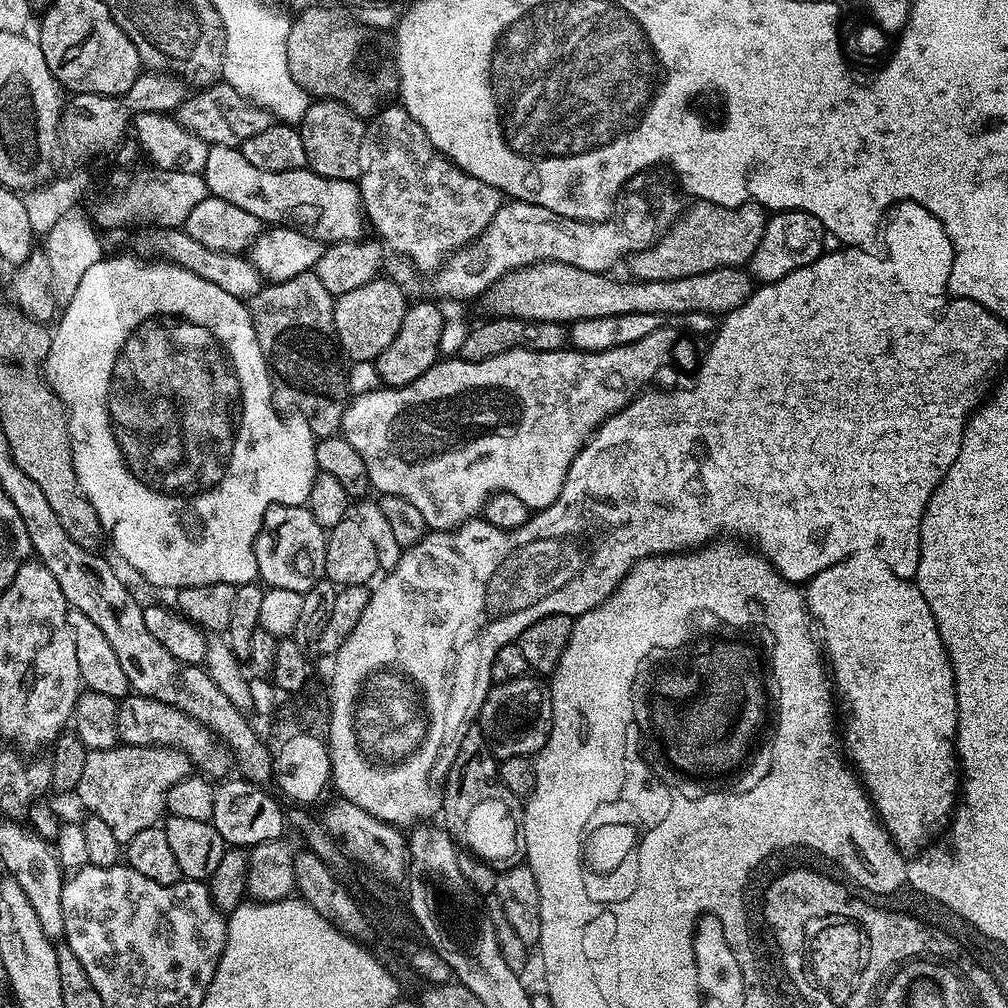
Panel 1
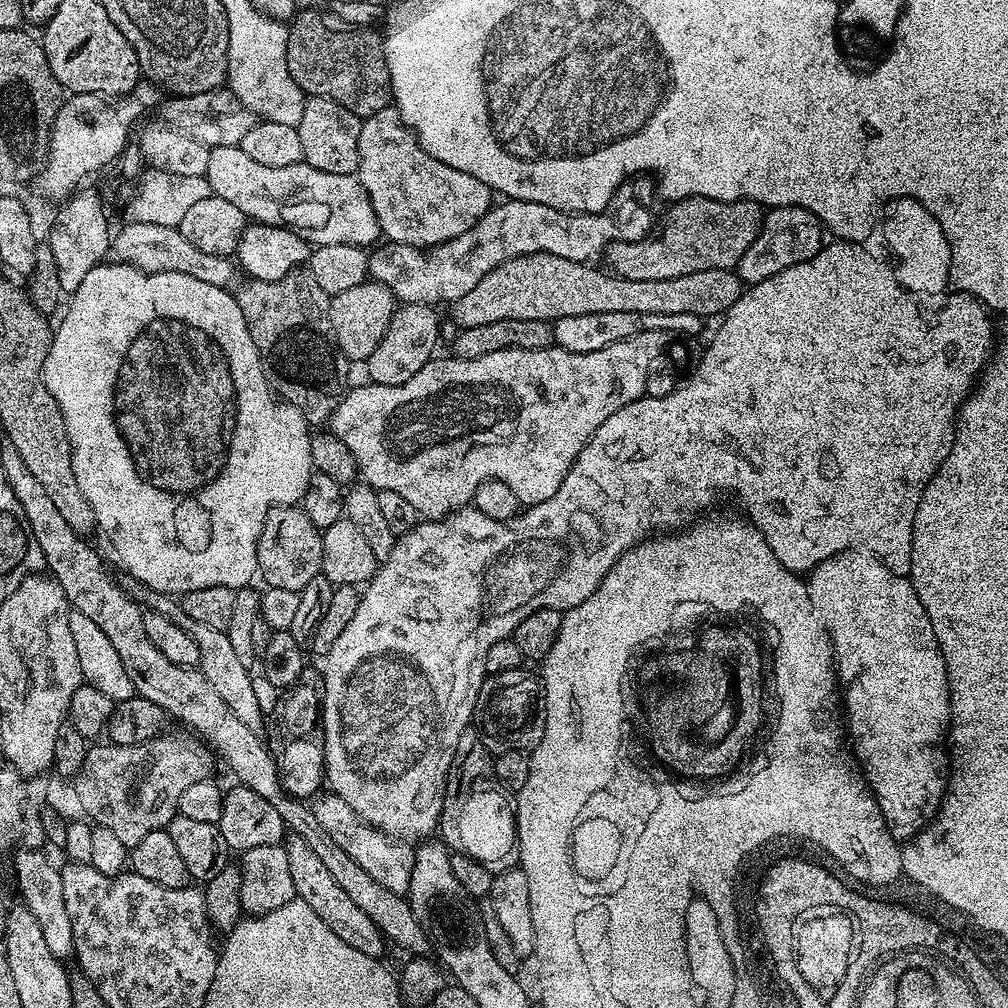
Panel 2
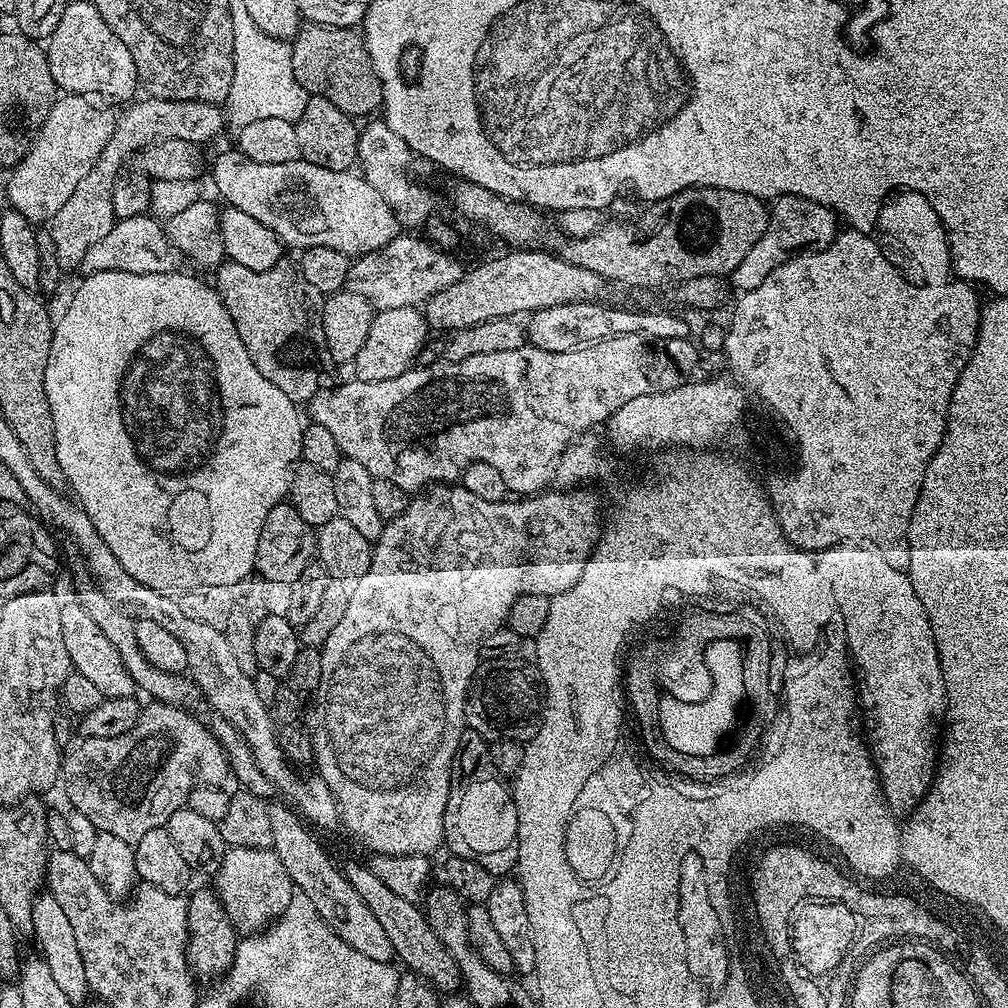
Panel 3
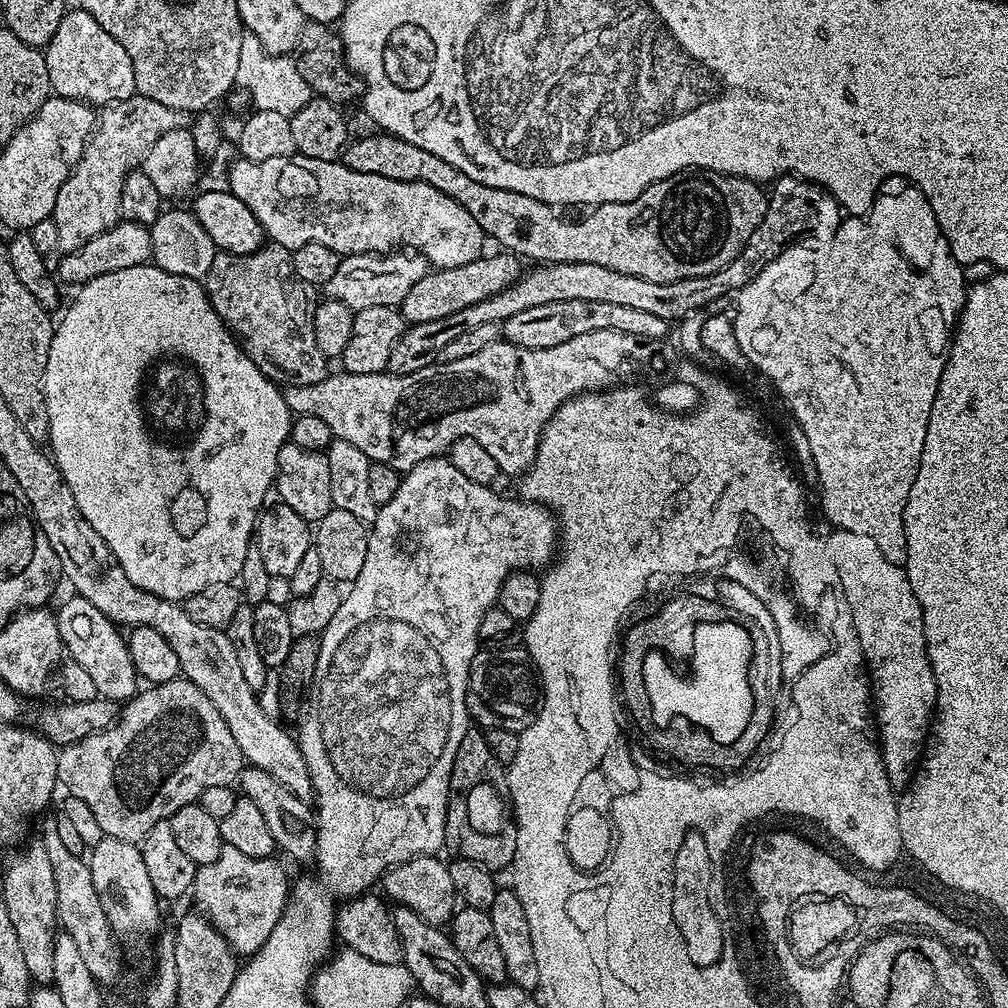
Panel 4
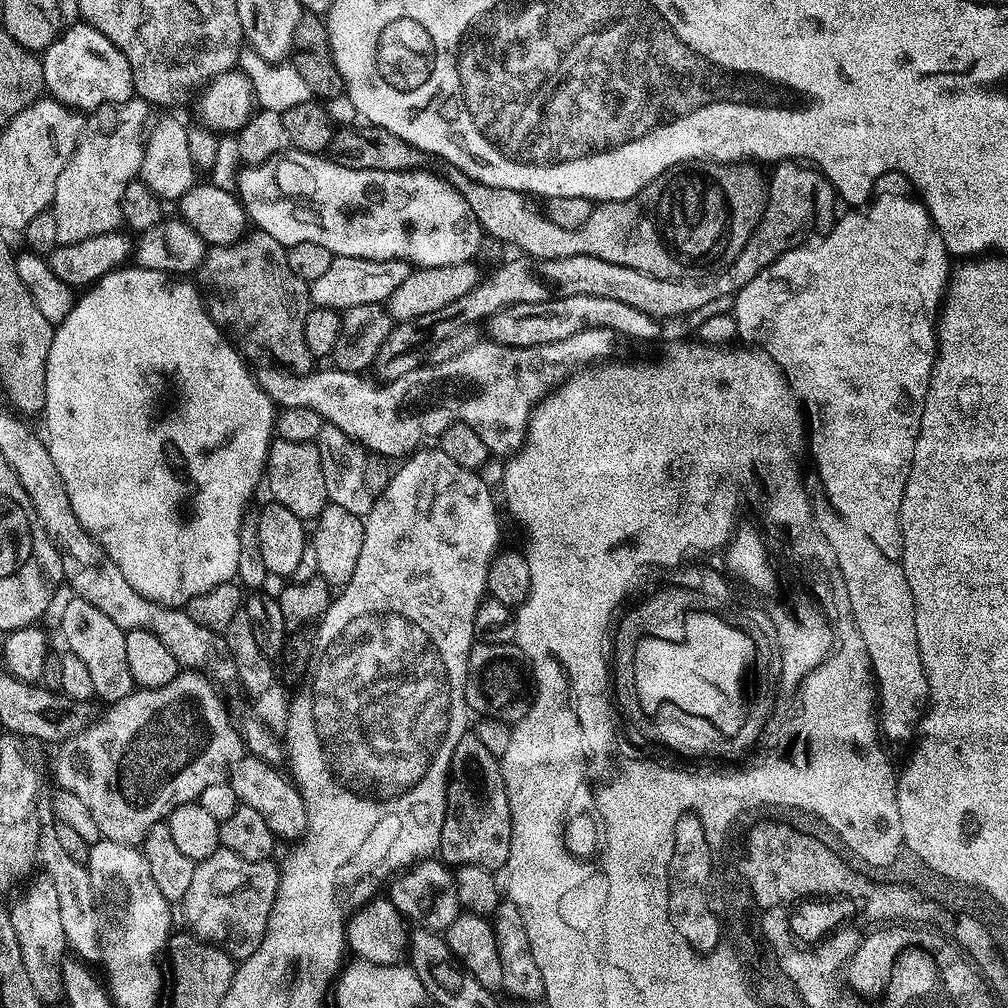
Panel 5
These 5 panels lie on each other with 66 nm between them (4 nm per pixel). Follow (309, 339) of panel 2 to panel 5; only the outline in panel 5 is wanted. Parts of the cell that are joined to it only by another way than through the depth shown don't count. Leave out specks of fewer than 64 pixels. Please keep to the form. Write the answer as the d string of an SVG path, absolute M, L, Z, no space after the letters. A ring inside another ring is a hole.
M259 230L249 231L233 244L218 244L209 247L204 260L194 273L195 283L200 295L206 298L208 313L212 321L221 326L229 324L233 337L241 336L248 344L256 348L265 348L271 359L279 367L297 374L311 372L314 358L310 354L310 346L306 346L306 314L310 307L309 281L300 280L290 270L290 262L285 245L279 235Z

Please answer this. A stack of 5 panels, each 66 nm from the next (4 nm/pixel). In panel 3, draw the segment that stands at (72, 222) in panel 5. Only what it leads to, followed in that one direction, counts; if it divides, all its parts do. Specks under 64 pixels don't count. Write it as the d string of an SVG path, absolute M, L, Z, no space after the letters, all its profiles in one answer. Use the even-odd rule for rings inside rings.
M153 96L140 99L133 99L125 107L129 108L117 115L116 129L110 142L106 142L106 150L102 150L90 174L86 174L86 178L78 182L78 187L74 194L70 194L66 206L62 206L62 210L58 210L58 214L50 222L58 262L64 270L79 266L82 258L86 258L86 250L90 250L94 242L110 234L112 225L117 221L114 202L111 201L112 191L120 169L129 157L162 140L185 140L191 144L207 146L224 128L221 109L210 102L182 102Z

